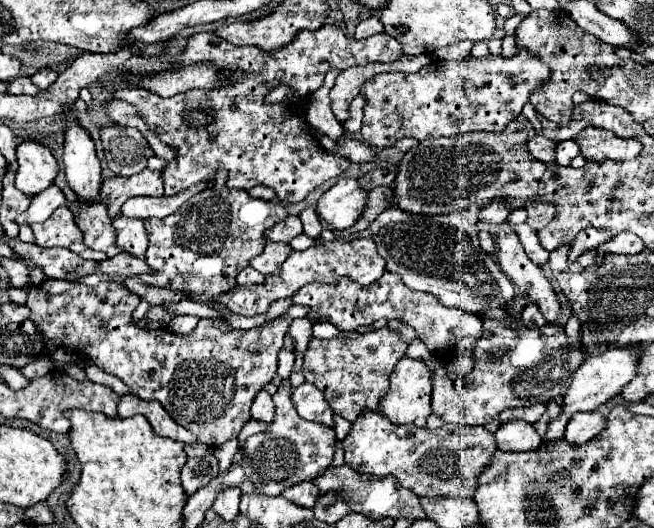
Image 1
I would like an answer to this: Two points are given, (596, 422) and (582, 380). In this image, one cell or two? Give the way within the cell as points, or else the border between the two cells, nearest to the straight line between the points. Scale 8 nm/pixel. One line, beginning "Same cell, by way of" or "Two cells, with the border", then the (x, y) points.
Two cells, with the border (562, 440), (566, 431), (566, 426), (569, 425), (570, 420), (574, 417), (574, 414), (598, 411)

